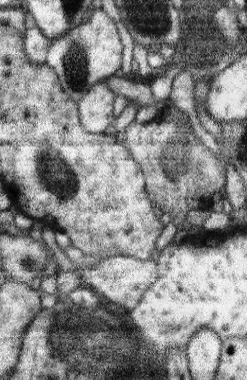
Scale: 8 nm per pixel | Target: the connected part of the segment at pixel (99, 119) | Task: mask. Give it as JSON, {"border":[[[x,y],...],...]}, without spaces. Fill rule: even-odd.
{"border":[[[108,80],[96,84],[82,101],[77,101],[84,125],[94,133],[114,131],[119,119],[116,113],[118,98],[119,93],[109,86]]]}

